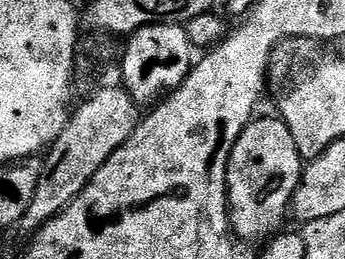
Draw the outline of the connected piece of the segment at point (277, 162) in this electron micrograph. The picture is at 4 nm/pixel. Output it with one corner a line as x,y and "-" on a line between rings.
280,117
249,123
229,153
225,184
229,192
229,224
232,233
245,242
268,240
282,229
290,213
293,193
301,179
303,159

